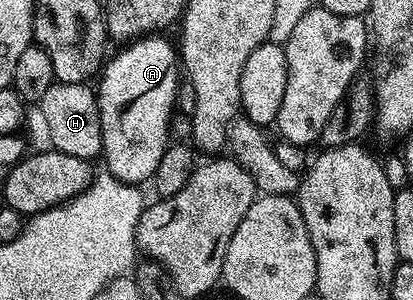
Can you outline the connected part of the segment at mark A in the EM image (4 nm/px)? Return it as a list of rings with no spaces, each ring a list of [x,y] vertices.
[[[141,36],[130,41],[117,55],[110,57],[99,71],[101,83],[96,83],[97,107],[101,121],[103,144],[101,154],[107,165],[108,173],[121,182],[134,184],[148,183],[152,179],[155,168],[159,168],[159,160],[166,146],[170,145],[169,122],[175,113],[176,96],[179,85],[179,50],[165,36]]]

